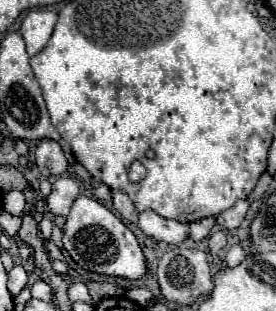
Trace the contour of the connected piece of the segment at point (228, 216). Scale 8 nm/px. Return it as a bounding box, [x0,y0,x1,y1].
[215,199,251,229]

